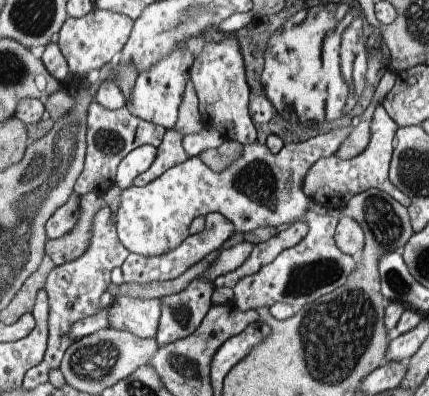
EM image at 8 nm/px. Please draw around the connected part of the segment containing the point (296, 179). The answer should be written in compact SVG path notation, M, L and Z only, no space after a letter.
M352 126L337 129L328 134L283 145L277 154L273 154L267 145L255 142L244 146L242 155L222 173L216 173L199 155L188 158L185 162L170 168L158 179L152 180L142 187L133 186L123 189L121 204L116 214L116 224L119 240L131 253L146 257L158 257L175 250L190 234L190 224L199 215L206 216L210 213L221 213L234 226L234 234L238 232L251 232L260 226L273 226L283 229L285 226L303 219L309 214L309 204L313 202L302 189L305 175L314 162L335 154L339 145L346 139Z

